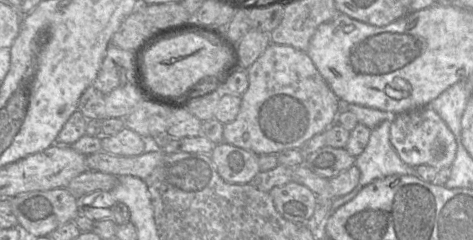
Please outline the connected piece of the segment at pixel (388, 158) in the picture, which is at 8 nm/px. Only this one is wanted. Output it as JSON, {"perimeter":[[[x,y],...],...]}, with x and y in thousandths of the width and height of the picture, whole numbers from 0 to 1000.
{"perimeter":[[[814,500],[784,542],[776,608],[751,663],[751,692],[761,713],[759,758],[738,808],[704,833],[700,888],[742,838],[793,750],[829,729],[877,725],[877,700],[852,675],[831,617],[825,592],[825,525],[827,500]]]}

